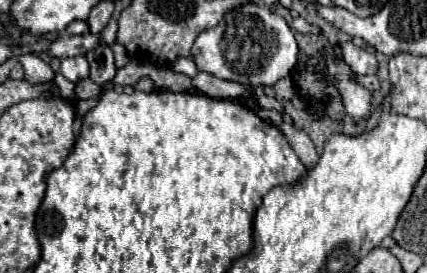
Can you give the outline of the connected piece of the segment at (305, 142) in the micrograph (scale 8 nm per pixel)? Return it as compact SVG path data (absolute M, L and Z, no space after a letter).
M281 122L279 130L283 132L283 136L291 144L291 148L297 152L297 156L303 160L303 164L307 168L315 166L315 162L319 160L319 154L315 152L315 146L313 146L311 138L303 130L297 130L291 122Z

